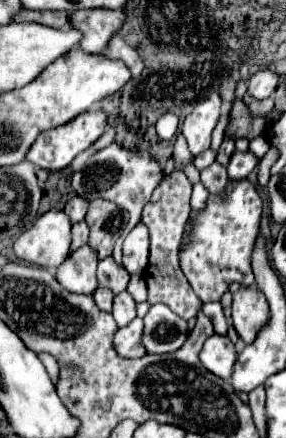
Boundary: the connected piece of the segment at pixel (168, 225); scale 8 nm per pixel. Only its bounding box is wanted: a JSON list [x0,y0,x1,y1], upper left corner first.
[143,171,201,319]

